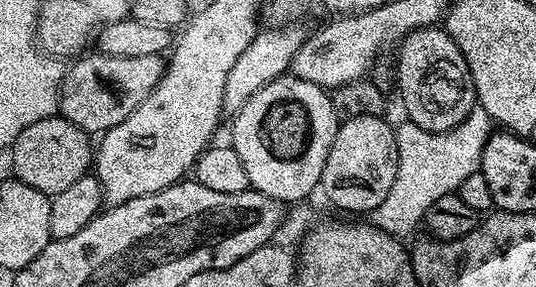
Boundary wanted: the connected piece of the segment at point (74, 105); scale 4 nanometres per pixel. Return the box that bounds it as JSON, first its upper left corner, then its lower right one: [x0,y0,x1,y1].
[58,50,164,134]

